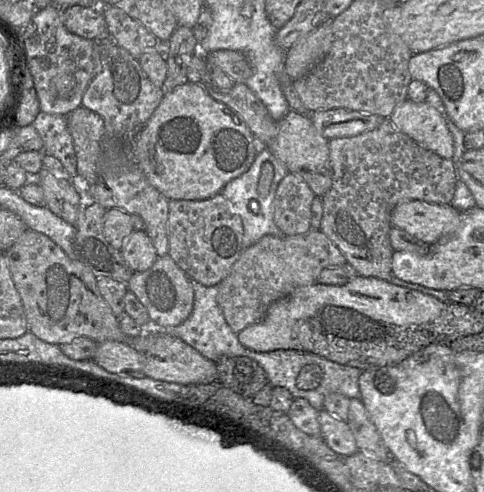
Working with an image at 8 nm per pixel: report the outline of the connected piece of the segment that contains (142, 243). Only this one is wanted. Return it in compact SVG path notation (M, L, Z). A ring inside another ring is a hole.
M134 230L120 252L134 272L148 270L158 258L155 247L144 230Z

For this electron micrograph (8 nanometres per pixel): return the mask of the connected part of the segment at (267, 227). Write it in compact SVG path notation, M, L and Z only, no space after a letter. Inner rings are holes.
M259 146L259 150L249 169L240 176L227 182L221 189L220 193L227 200L229 206L241 217L243 224L243 251L265 235L283 235L273 220L273 198L278 183L288 172L285 165L278 160L269 149ZM265 162L273 166L273 178L269 187L269 192L266 195L261 195L258 192L258 181L261 173L261 166Z

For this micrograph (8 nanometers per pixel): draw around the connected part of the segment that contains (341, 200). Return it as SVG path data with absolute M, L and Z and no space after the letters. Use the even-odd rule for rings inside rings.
M384 119L379 127L374 130L367 131L352 137L338 137L329 139L328 148L330 165L332 168L332 184L329 190L321 197L323 212L319 230L323 232L339 248L347 263L356 270L358 275L387 279L390 275L392 275L391 258L394 251L389 241L389 232L392 228L392 210L398 203L405 200L424 200L429 203L451 204L455 187L458 182L457 173L453 162L451 159L442 158L432 151L422 148L407 135L397 130L388 119Z

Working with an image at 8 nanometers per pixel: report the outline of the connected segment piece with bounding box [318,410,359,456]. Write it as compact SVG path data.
M326 410L319 412L321 437L335 452L350 456L359 451L355 437L345 421L331 415Z

